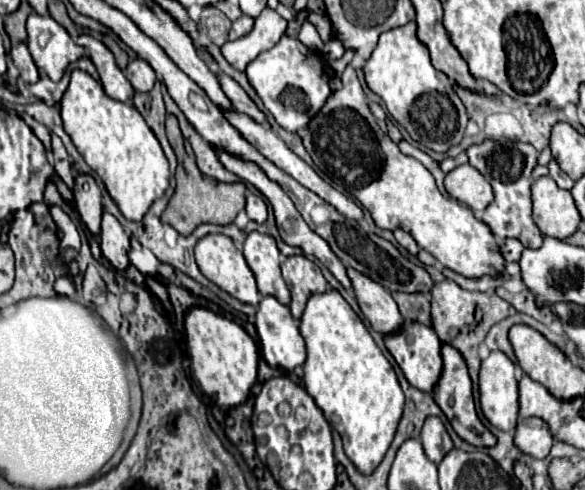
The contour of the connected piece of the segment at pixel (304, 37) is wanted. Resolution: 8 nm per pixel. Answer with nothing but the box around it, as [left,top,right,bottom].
[298,21,324,51]

